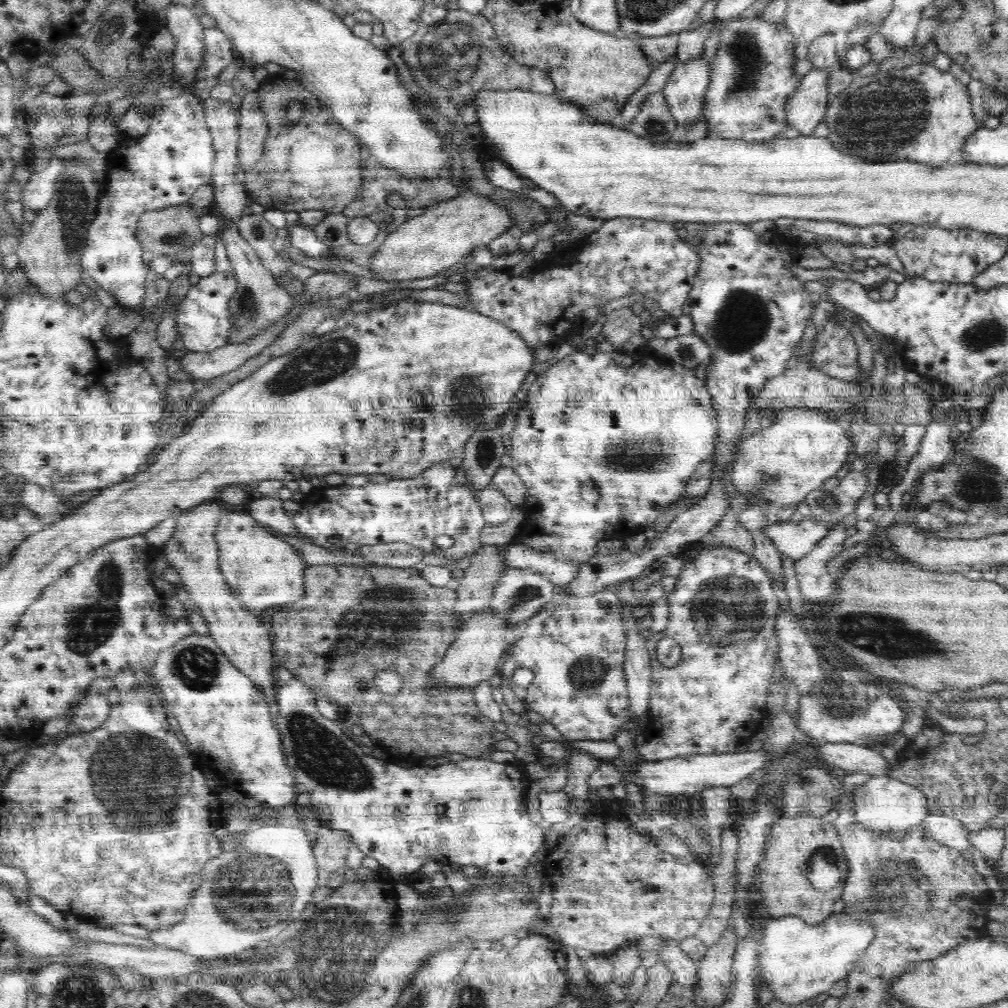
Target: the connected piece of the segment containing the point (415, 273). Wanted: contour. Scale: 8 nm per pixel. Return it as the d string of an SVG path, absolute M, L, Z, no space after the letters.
M464 189L456 198L426 209L422 215L406 220L396 231L388 234L368 267L374 273L374 279L402 282L428 278L463 261L476 248L487 246L515 224L516 220L508 208L502 208L474 190Z

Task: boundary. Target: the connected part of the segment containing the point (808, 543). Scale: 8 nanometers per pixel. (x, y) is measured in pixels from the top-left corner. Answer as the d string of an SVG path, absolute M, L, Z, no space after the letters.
M806 517L799 523L784 521L770 523L762 527L761 531L766 538L769 538L786 558L798 562L804 558L810 550L824 538L833 524L820 521L814 517Z

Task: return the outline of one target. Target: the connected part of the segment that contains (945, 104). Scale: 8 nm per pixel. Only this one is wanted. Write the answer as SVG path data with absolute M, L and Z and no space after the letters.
M924 62L900 69L878 70L870 76L854 76L848 88L829 99L825 119L829 128L827 138L844 154L872 162L914 160L934 167L942 167L953 161L968 136L978 129L969 87L960 83L949 71L940 71Z

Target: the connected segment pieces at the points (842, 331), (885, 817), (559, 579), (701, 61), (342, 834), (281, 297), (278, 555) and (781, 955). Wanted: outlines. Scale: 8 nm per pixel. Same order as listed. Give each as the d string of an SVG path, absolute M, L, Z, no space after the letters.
M836 318L826 320L823 331L816 332L816 338L814 338L814 346L812 346L812 354L810 354L812 365L830 377L855 382L858 378L866 376L864 372L860 371L857 358L858 349L851 330L840 325Z
M887 774L870 778L865 784L858 786L854 792L854 812L860 824L872 830L895 830L902 834L909 829L924 825L926 816L930 813L925 795L914 786L890 778Z
M510 544L503 550L502 558L506 568L522 568L539 572L558 587L568 584L579 575L580 564L564 560L549 549L534 550L523 544Z
M702 55L698 60L676 61L674 72L668 78L668 82L666 82L666 86L664 86L662 91L666 97L668 108L670 108L670 114L679 126L688 128L698 118L703 119L702 106L704 105L704 94L706 94L706 88L708 88L710 81L710 63Z
M320 827L317 839L312 843L312 853L318 869L318 886L336 889L346 881L348 861L346 854L352 842L348 832Z
M216 215L216 218L220 221L219 226L224 245L226 245L233 275L237 280L236 292L228 304L228 313L230 313L228 321L230 321L233 331L227 338L227 344L238 344L238 342L254 338L256 334L262 334L268 326L280 323L289 316L295 302L293 302L288 291L278 285L275 277L263 266L263 261L254 253L252 246L240 235L237 226L238 221L228 221L220 215Z
M228 512L220 515L215 532L217 542L218 564L220 572L227 580L232 593L238 601L254 615L260 615L267 608L290 605L304 597L304 570L308 564L302 559L300 551L295 550L288 542L277 537L273 531L255 522L254 517L246 512Z
M836 910L830 918L814 926L806 924L796 915L769 920L763 928L763 938L759 946L759 978L774 992L775 1000L784 1004L800 1004L815 998L818 994L830 990L836 982L847 978L851 968L874 941L876 931L875 926L867 920L855 918L850 910L840 910L840 914Z

